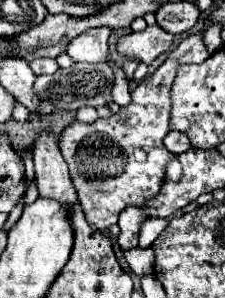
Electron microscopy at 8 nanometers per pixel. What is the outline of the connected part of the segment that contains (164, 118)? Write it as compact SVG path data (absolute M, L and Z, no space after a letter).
M202 32L190 34L182 40L166 58L166 62L146 80L138 84L132 92L132 104L122 108L110 118L100 118L92 124L72 122L60 134L60 148L64 160L68 162L72 182L76 186L80 204L84 206L84 216L90 226L112 226L118 222L118 214L130 204L142 204L158 192L166 174L166 164L174 158L162 144L164 136L170 132L170 88L176 76L176 68L182 62L204 62L208 50L202 42Z

